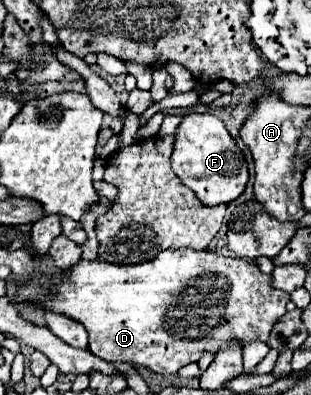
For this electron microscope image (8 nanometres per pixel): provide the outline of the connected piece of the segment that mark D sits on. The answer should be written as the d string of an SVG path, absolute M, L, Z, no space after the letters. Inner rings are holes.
M182 248L182 250L164 250L162 254L158 254L154 260L144 262L144 264L134 264L134 266L122 266L122 264L110 264L110 262L102 262L102 260L94 260L94 262L86 262L80 260L80 264L72 266L68 270L68 274L64 278L52 278L52 276L34 276L30 282L26 282L20 290L18 290L20 300L32 300L36 304L46 304L50 310L56 310L60 314L66 314L78 322L84 324L84 328L90 334L90 352L104 358L104 360L120 360L120 362L136 362L140 366L146 366L158 374L176 374L182 366L190 364L190 362L198 362L200 354L204 350L208 352L216 352L222 344L226 344L230 338L236 338L240 344L246 344L250 340L264 340L268 342L268 334L274 326L274 322L278 318L284 316L286 312L286 304L290 302L290 294L272 288L272 274L264 274L258 270L258 266L254 262L248 260L240 260L240 258L224 258L218 256L210 250L204 252L196 252L190 248ZM48 292L56 292L56 298L48 298Z

